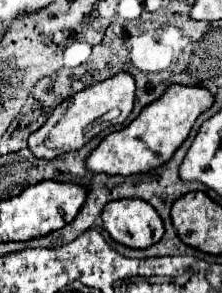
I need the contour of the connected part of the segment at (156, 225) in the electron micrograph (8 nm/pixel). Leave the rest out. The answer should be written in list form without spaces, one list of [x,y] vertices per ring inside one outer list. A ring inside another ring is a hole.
[[[111,200],[105,204],[101,220],[109,236],[129,248],[147,248],[163,236],[163,222],[145,200]]]

